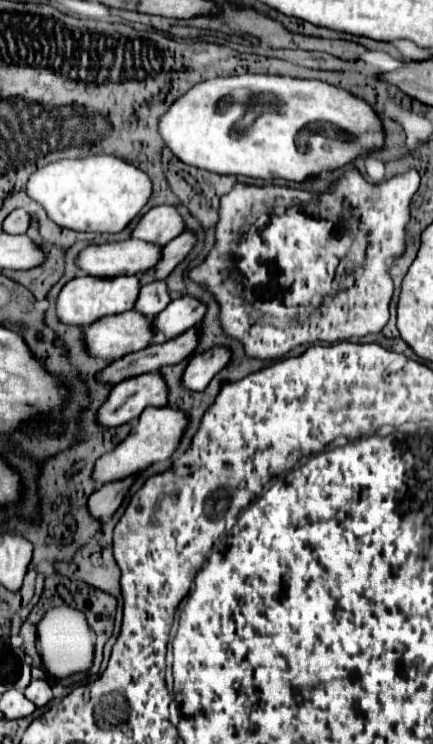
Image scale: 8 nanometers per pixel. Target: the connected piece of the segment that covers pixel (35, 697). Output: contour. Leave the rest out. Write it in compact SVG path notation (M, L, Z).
M34 679L34 681L26 687L24 695L26 695L32 703L36 703L38 707L42 707L42 705L50 703L50 699L52 699L52 689L50 689L50 685L48 685L46 679Z

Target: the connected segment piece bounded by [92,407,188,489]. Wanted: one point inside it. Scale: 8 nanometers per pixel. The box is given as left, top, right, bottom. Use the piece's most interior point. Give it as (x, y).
(154, 437)

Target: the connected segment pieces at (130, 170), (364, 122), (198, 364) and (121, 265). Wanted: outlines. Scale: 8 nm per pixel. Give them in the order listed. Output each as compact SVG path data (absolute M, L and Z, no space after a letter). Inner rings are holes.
M90 155L80 159L60 159L40 167L28 179L26 193L60 227L72 231L118 233L146 205L152 193L152 183L144 171L114 155Z
M268 73L196 83L162 113L158 133L186 165L224 175L286 181L304 181L310 175L342 167L364 149L378 149L384 143L382 123L366 101L324 81ZM302 127L308 131L304 151L296 143Z
M214 347L190 359L182 375L182 385L190 391L204 391L212 377L228 363L230 353L224 347Z
M126 239L104 245L88 245L76 255L80 273L96 277L140 275L144 269L156 265L160 247L138 239Z

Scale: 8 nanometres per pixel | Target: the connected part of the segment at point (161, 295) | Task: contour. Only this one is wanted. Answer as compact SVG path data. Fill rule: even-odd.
M148 283L140 289L140 295L134 303L134 309L142 313L146 319L154 319L166 305L170 303L170 295L166 289L166 283Z

